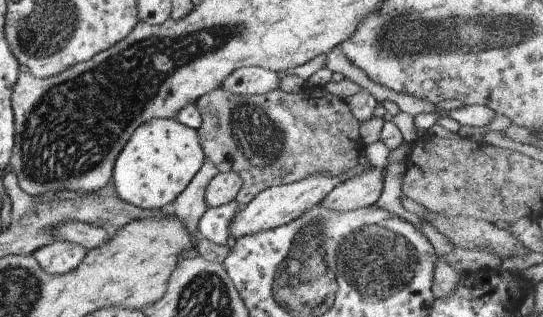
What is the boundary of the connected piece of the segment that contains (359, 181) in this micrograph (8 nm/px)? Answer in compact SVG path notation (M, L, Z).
M372 167L360 175L352 175L336 185L320 202L326 209L334 211L352 211L372 206L378 201L384 188L382 169Z

